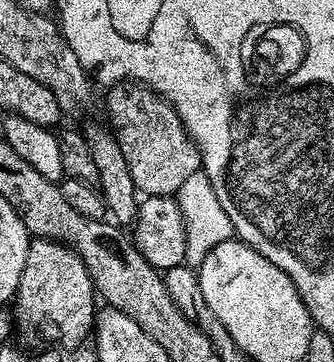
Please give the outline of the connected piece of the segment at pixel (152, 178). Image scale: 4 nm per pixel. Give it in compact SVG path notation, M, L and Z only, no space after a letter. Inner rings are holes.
M114 82L106 90L109 90L105 94L108 125L127 160L131 180L138 191L145 196L176 195L191 174L201 169L201 153L181 117L166 98L139 82Z

